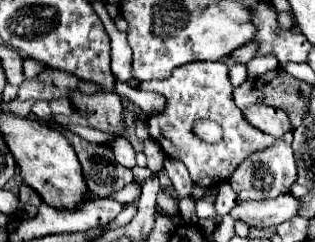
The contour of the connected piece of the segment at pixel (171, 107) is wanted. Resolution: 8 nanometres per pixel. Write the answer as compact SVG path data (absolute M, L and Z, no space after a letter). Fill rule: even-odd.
M190 62L178 66L170 78L162 82L142 82L138 88L158 92L166 98L164 112L148 116L148 132L160 144L166 156L186 164L190 178L198 186L210 188L228 180L240 162L276 142L274 136L252 126L244 118L242 110L236 108L232 96L234 86L224 62ZM220 104L224 104L224 112L220 112ZM196 121L201 121L201 139L192 130Z

